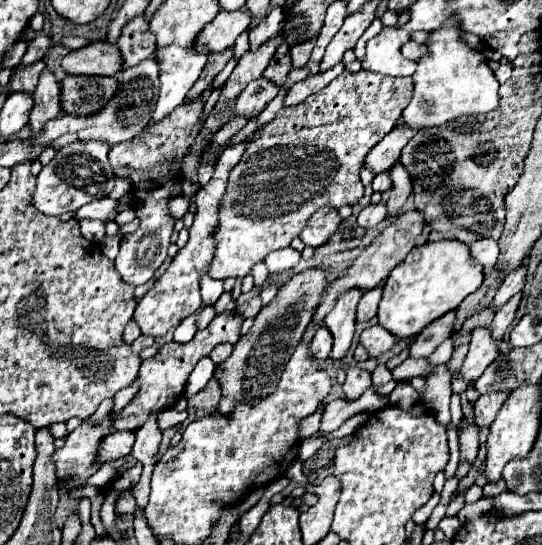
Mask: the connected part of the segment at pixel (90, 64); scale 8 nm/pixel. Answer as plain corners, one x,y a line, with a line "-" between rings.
97,41
67,53
61,67
67,75
115,75
121,69
121,53
115,45

